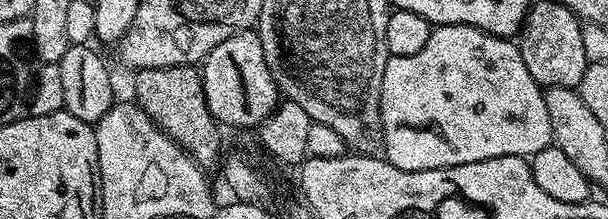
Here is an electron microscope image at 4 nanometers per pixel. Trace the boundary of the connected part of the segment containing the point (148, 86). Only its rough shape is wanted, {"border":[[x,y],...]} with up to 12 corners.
{"border":[[196,65],[135,74],[135,104],[189,155],[221,126]]}

